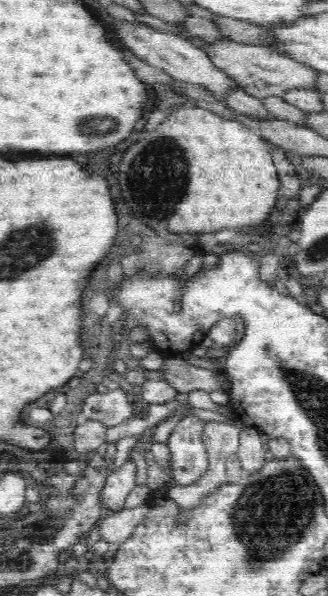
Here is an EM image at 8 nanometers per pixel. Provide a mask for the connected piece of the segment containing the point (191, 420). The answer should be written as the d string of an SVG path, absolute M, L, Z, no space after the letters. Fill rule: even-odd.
M192 414L183 415L166 444L171 449L172 479L181 486L197 482L209 468L207 449L203 445L203 427L207 422Z

